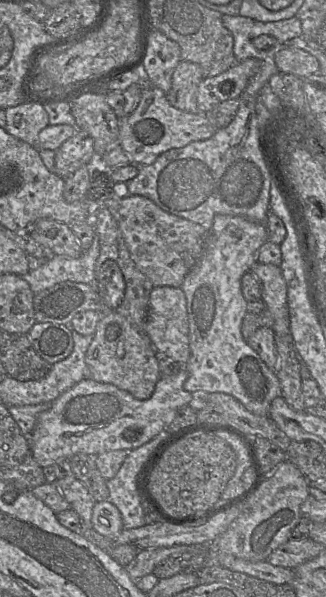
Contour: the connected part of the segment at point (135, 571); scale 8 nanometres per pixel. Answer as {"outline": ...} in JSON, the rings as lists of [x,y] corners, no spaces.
{"outline":[[[177,545],[172,547],[158,547],[141,549],[138,555],[125,567],[133,580],[153,573],[154,568],[169,557],[178,557],[190,551],[194,546]]]}

